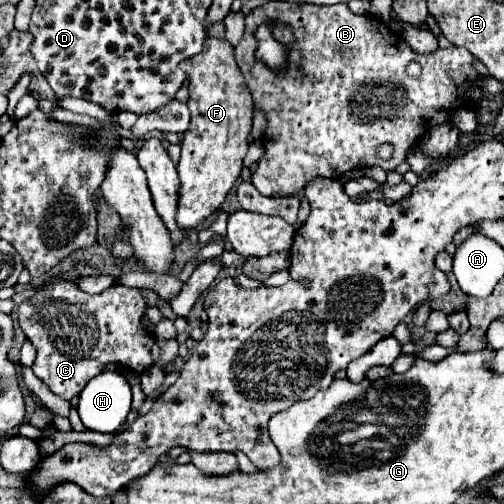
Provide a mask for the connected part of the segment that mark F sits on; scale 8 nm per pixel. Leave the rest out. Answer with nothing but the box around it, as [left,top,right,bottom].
[177,37,253,229]

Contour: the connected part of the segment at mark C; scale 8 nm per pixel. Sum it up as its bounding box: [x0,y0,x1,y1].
[17,281,155,401]

